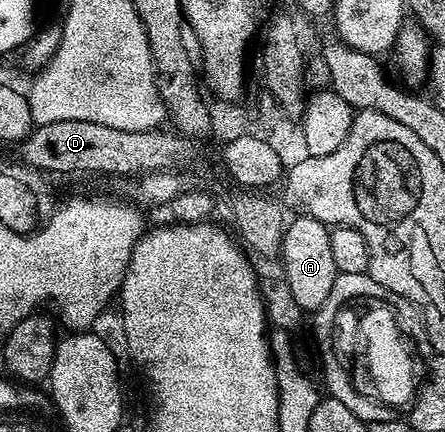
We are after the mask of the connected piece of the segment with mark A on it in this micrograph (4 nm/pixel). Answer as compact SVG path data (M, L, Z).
M295 216L286 223L283 231L283 249L281 263L283 270L281 276L289 284L293 299L303 312L314 312L325 304L332 290L335 273L333 264L333 251L329 248L331 231L321 220L310 216Z

